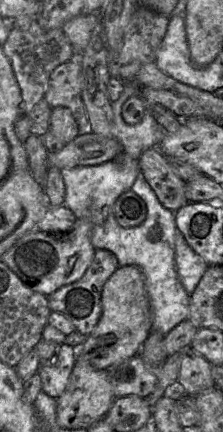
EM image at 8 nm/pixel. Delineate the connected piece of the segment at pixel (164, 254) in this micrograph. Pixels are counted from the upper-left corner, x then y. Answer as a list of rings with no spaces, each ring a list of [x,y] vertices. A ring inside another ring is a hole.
[[[134,80],[125,81],[120,97],[111,102],[112,137],[120,143],[121,154],[114,160],[99,165],[61,170],[65,185],[64,205],[77,219],[89,219],[92,222],[91,243],[96,250],[112,252],[119,266],[135,265],[142,269],[152,311],[152,331],[165,336],[180,322],[188,319],[190,295],[181,284],[175,268],[175,213],[161,205],[155,192],[140,174],[138,164],[139,157],[145,150],[159,146],[159,136],[165,130],[152,115],[136,125],[128,125],[122,118],[124,102],[137,94],[139,87]],[[130,189],[146,203],[147,217],[137,227],[123,228],[116,222],[113,208],[118,197]]]

